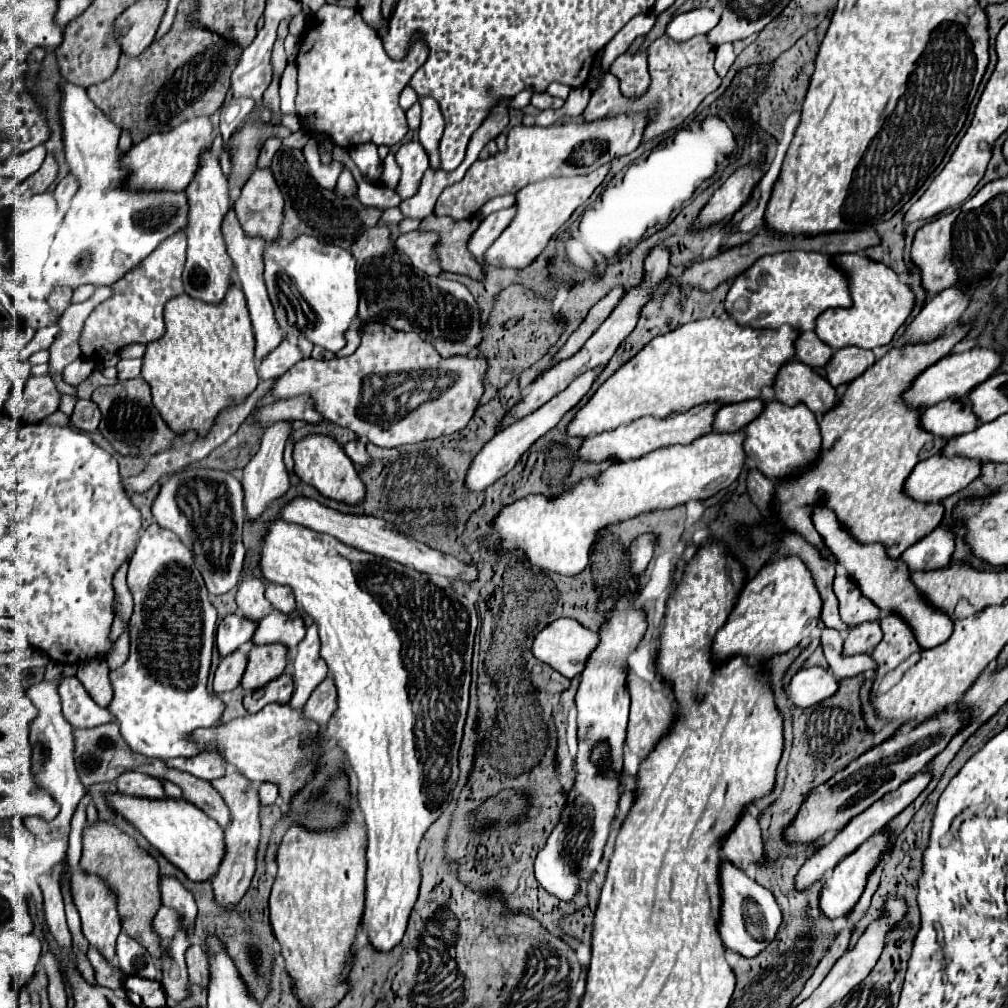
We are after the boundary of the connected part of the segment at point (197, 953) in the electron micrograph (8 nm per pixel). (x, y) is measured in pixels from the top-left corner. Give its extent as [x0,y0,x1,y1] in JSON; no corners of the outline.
[187,945,209,985]

